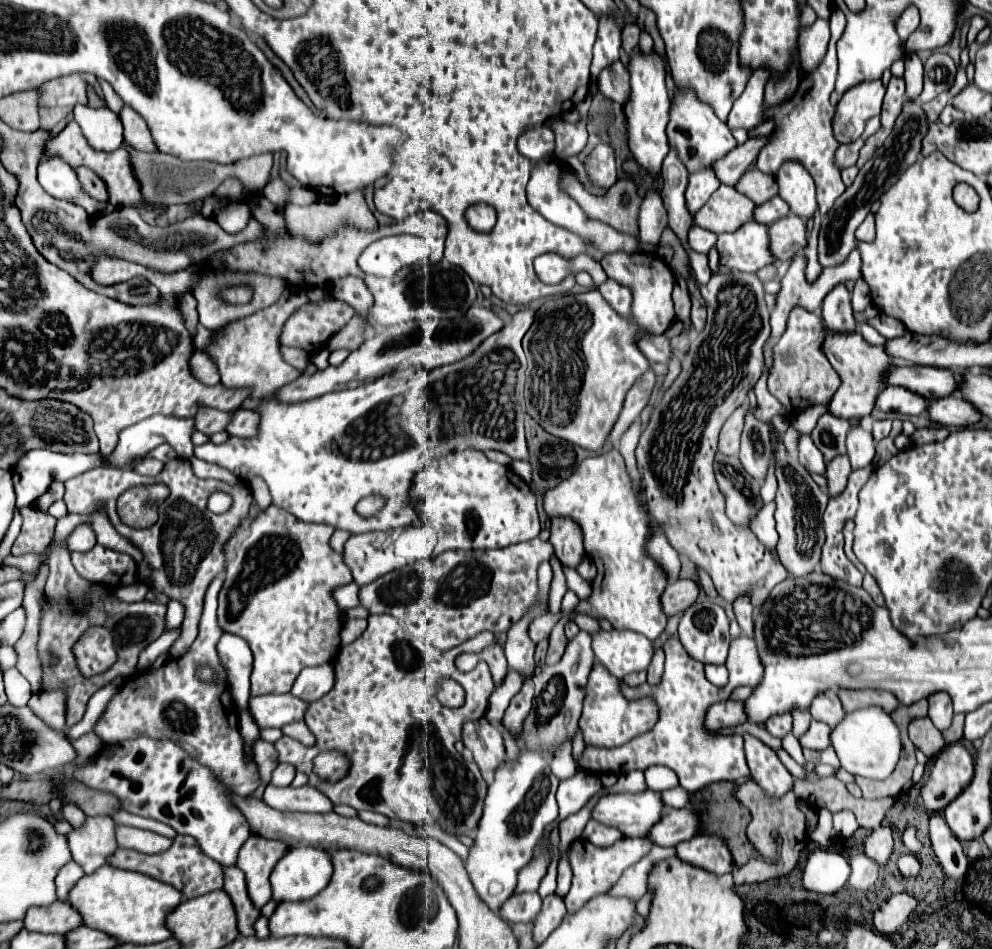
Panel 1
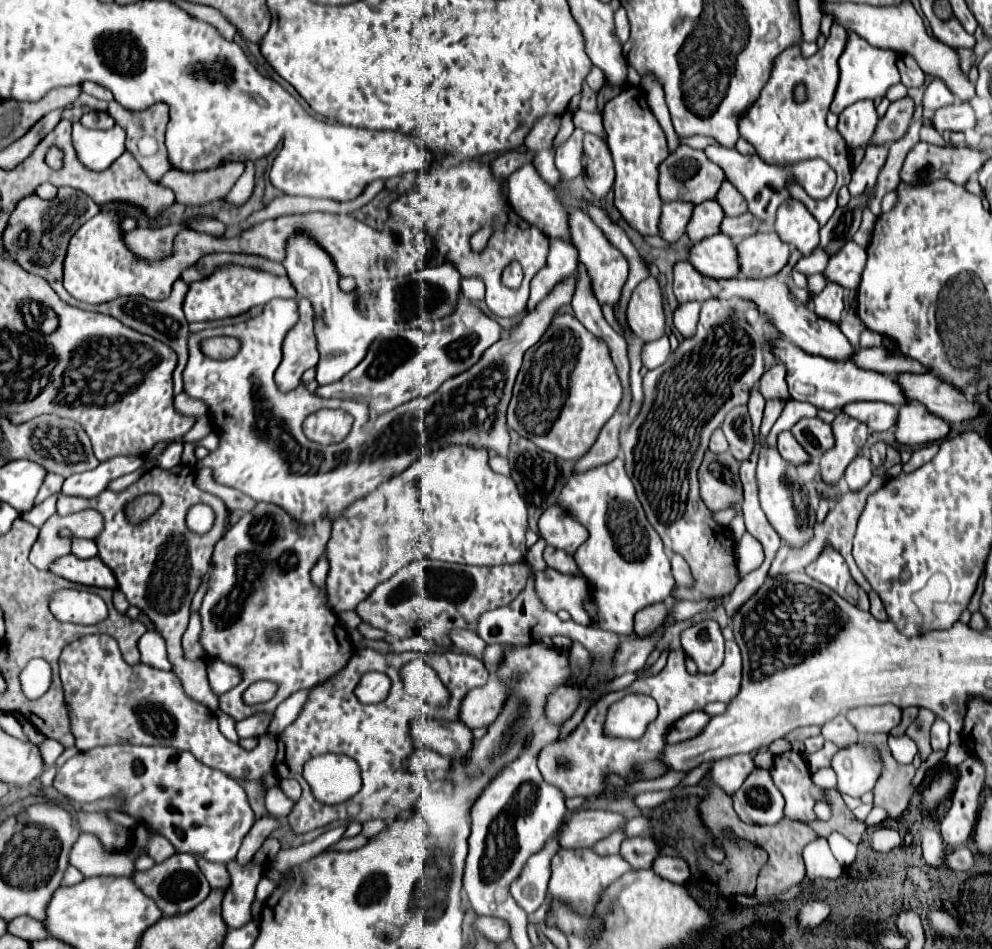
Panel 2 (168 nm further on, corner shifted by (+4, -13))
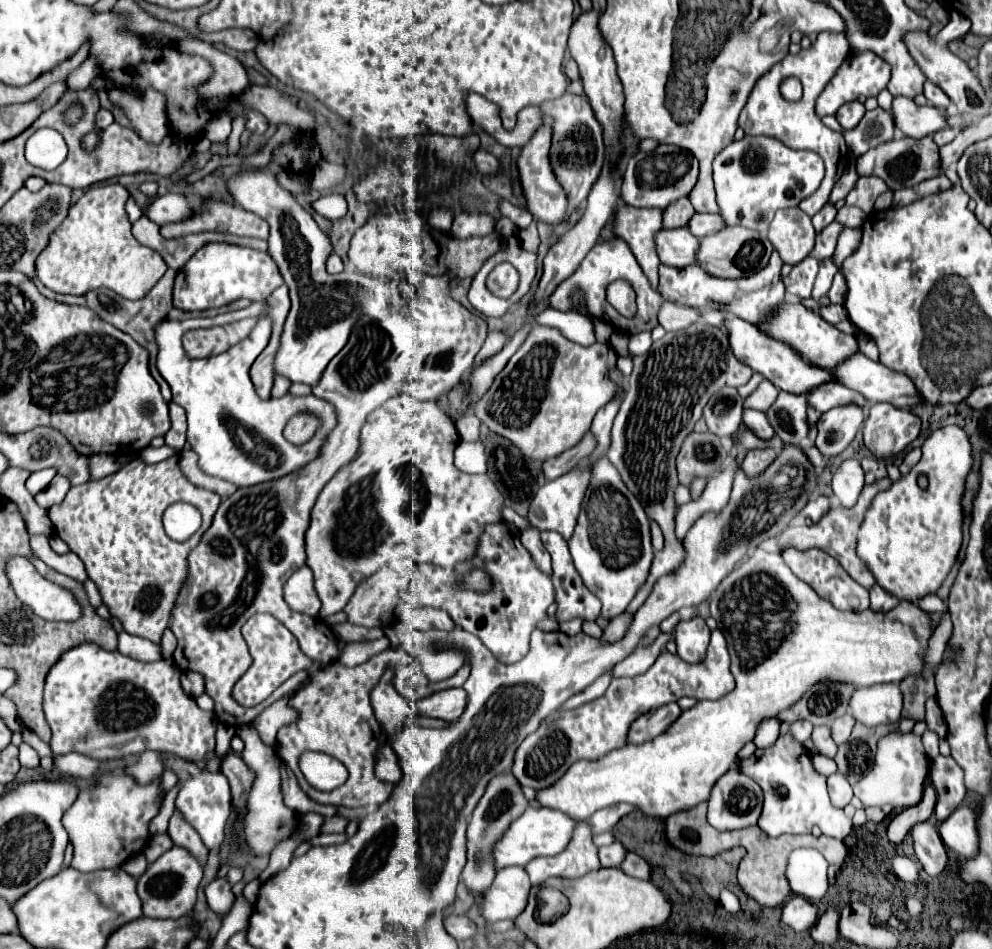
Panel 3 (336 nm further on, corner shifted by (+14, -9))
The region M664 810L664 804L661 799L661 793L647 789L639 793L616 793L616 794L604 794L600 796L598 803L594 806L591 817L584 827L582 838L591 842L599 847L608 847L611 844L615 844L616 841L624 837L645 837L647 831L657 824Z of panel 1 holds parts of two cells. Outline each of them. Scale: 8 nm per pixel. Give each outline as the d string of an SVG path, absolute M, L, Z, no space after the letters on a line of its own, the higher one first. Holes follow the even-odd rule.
M647 789L639 793L600 796L591 817L602 825L620 830L624 837L645 837L664 810L661 793Z
M590 819L584 827L582 838L599 847L608 847L615 844L616 841L624 838L620 830L614 829L612 826L602 825L601 822L595 822Z

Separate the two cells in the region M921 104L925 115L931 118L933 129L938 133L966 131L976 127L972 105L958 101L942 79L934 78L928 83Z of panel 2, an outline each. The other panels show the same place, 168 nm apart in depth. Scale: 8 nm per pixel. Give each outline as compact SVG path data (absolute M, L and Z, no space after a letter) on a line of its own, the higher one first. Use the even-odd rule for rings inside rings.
M934 78L928 83L924 96L922 97L922 107L925 115L930 116L935 111L947 105L953 105L957 101L956 96L952 94L946 82L939 78Z
M956 101L953 105L947 105L930 115L931 125L938 133L944 131L966 131L976 127L976 115L970 103Z

